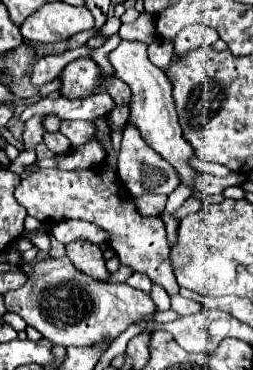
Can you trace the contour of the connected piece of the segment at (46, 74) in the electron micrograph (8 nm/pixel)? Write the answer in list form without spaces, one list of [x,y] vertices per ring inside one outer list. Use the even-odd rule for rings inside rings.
[[[81,46],[81,48],[71,50],[71,52],[65,52],[65,54],[49,54],[49,56],[43,56],[43,58],[37,60],[37,64],[33,68],[31,82],[39,88],[39,86],[51,82],[53,78],[57,78],[71,60],[81,58],[81,56],[89,56],[89,54],[91,54],[91,48]]]

